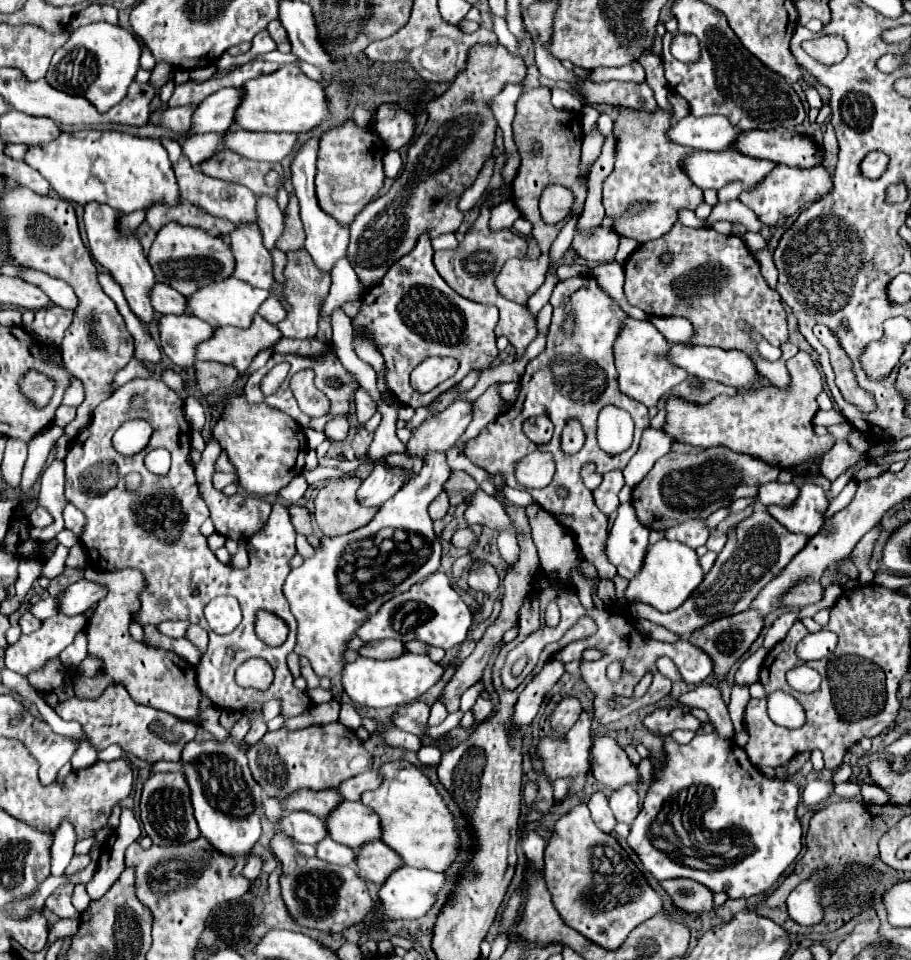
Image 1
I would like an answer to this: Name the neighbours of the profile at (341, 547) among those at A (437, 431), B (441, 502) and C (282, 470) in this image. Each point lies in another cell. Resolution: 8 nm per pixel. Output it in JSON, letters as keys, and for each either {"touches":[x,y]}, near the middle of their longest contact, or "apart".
{"A":{"touches":[433,452]},"B":{"touches":[429,504]},"C":"apart"}

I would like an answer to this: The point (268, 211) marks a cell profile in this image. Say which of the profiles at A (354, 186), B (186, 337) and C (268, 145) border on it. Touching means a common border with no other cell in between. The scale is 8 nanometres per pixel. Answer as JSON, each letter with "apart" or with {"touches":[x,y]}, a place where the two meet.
{"A":"apart","B":"apart","C":"apart"}

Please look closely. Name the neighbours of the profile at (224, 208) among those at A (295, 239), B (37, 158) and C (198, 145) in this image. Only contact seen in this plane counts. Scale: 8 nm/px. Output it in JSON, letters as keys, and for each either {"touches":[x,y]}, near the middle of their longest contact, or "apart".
{"A":"apart","B":{"touches":[172,170]},"C":{"touches":[186,156]}}

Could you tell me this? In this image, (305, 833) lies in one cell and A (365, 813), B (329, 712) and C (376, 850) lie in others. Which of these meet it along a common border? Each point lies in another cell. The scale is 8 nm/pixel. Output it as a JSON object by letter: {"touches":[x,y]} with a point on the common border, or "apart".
{"A":{"touches":[327,827]},"B":"apart","C":"apart"}

